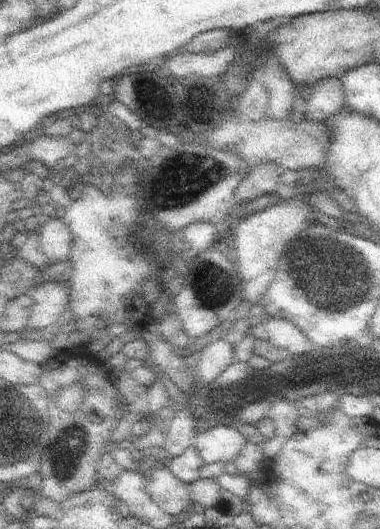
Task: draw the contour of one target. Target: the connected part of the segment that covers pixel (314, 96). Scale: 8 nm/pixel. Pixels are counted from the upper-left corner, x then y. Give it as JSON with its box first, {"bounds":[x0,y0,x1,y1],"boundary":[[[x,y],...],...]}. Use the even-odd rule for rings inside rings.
{"bounds":[305,77,343,123],"boundary":[[[335,77],[319,81],[305,99],[307,121],[325,123],[325,119],[335,115],[339,109],[343,109],[343,89],[341,89],[341,81]]]}

